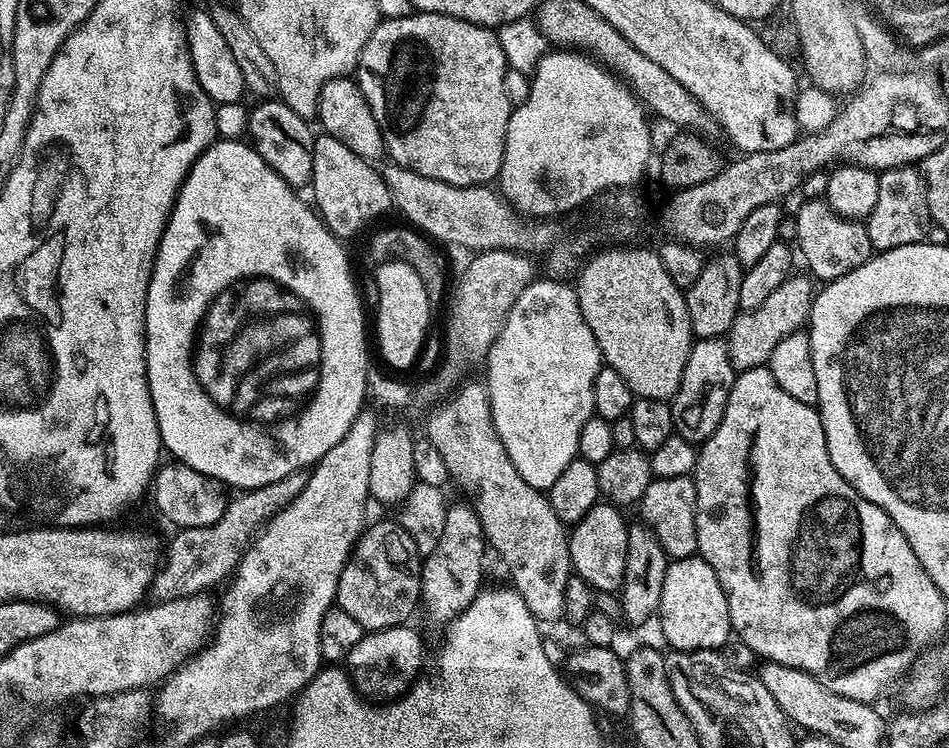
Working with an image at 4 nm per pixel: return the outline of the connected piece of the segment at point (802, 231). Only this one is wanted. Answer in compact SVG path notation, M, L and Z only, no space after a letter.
M808 198L803 202L805 204L794 213L798 228L798 236L794 244L798 252L800 248L805 262L808 263L807 271L817 281L820 279L820 282L827 282L842 278L850 274L850 270L858 270L858 266L872 259L874 249L870 242L867 223L847 220L845 216L838 215L824 198Z

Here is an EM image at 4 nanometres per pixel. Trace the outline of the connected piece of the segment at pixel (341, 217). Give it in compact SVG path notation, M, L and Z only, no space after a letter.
M327 134L317 135L314 142L311 192L311 199L316 211L320 213L320 219L341 242L348 242L351 236L358 235L371 220L378 219L387 208L393 207L392 195L379 171L369 161L354 154L350 146L342 146L338 138Z

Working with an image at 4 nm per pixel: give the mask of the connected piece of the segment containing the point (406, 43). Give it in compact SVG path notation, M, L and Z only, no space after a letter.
M413 11L406 18L393 20L381 19L380 25L370 34L366 46L356 63L354 79L359 84L370 110L374 114L374 122L378 122L378 130L382 134L382 142L387 159L393 164L400 164L404 168L414 170L426 178L434 178L438 182L446 182L463 188L488 186L499 177L500 167L504 161L504 147L508 144L508 123L512 117L513 104L506 96L505 78L509 66L502 54L502 46L498 42L496 32L490 28L483 28L477 24L466 22L462 18L454 18L437 12Z

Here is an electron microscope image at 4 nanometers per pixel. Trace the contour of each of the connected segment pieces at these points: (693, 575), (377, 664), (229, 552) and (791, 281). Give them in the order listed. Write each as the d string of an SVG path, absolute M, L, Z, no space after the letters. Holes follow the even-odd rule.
M698 554L669 563L662 585L659 620L667 647L677 652L720 650L733 635L726 594L714 570Z
M412 626L383 628L368 632L350 650L346 661L346 671L362 696L373 702L387 702L404 695L421 675L424 664L424 644Z
M301 470L286 474L286 478L278 478L278 482L241 491L229 499L226 514L222 514L218 522L210 526L179 529L175 533L177 536L168 544L164 565L155 569L151 595L156 595L153 597L157 601L178 600L207 593L212 590L208 588L215 584L223 585L235 573L236 565L244 557L244 549L252 543L257 529L267 524L286 506L290 506L290 502L294 502L294 498L302 494L308 478L309 473Z
M793 274L770 294L762 306L754 312L741 311L726 337L731 364L738 372L767 365L770 354L780 341L790 334L801 331L811 317L814 299L813 281L807 276ZM812 283L812 284L811 284Z

